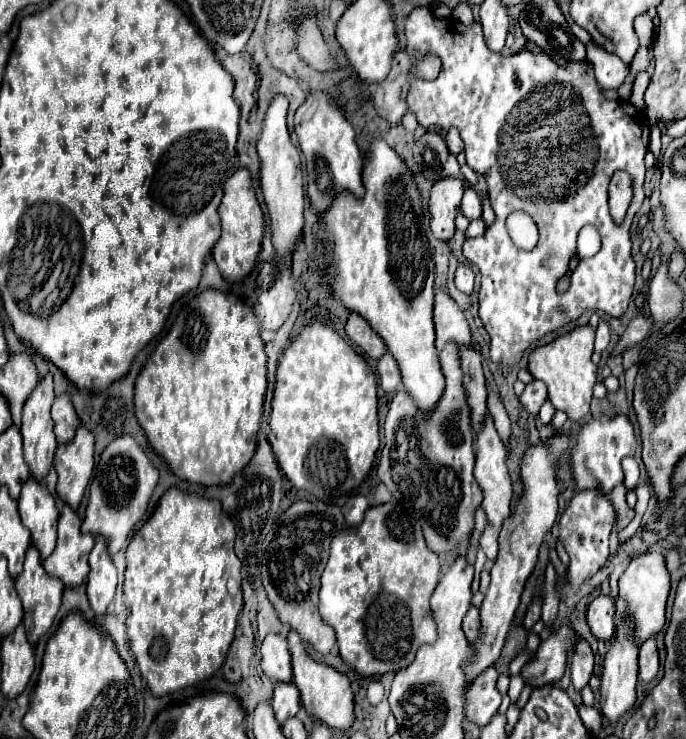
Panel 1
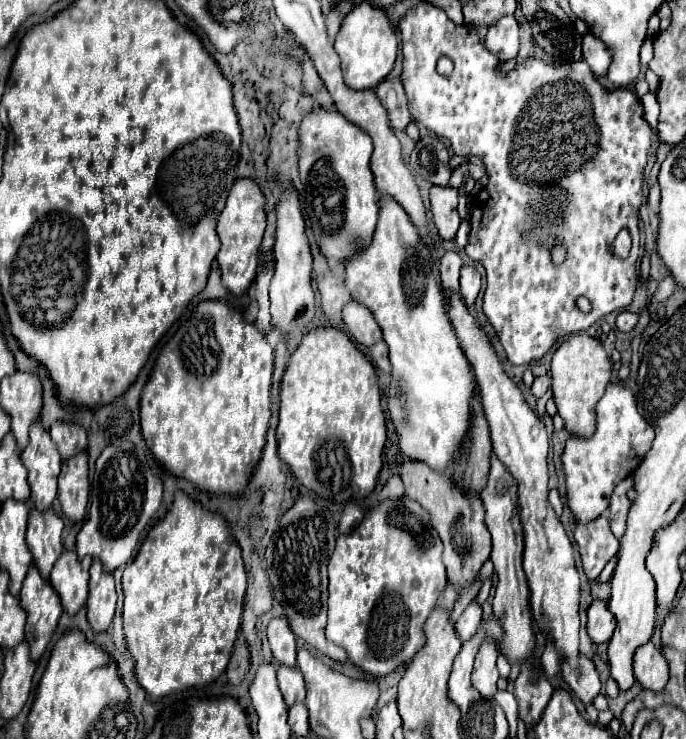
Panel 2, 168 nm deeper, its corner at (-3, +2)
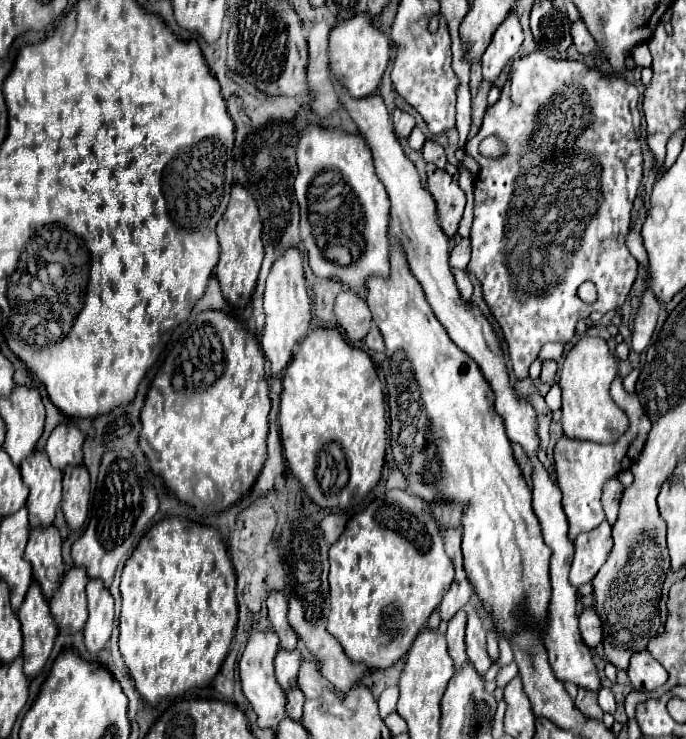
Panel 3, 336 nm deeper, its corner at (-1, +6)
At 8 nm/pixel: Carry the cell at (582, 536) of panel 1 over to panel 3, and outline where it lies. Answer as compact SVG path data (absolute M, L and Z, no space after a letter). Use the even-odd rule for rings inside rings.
M602 521L596 529L582 533L574 541L574 561L570 569L570 583L572 587L580 587L584 583L590 583L598 569L606 563L610 549L612 549L612 529L608 521Z

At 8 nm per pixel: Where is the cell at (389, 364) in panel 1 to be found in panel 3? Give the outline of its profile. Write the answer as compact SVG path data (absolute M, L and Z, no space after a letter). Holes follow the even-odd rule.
M374 325L374 327L370 329L370 333L366 335L364 343L366 343L366 347L372 349L372 351L384 351L384 341L382 341L382 335L380 335L380 331L378 331L376 325Z

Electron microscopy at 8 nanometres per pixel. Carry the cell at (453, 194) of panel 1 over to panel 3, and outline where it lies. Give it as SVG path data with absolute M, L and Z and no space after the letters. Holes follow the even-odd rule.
M428 163L428 191L436 201L438 219L444 233L448 237L454 237L462 217L464 203L466 203L466 197L458 187L458 181L446 171L440 171L438 167Z

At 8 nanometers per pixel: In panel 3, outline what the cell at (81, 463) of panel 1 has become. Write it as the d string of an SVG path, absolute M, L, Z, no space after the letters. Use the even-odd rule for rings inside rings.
M84 465L64 469L64 493L62 493L62 513L70 529L80 529L88 515L90 501L90 477Z

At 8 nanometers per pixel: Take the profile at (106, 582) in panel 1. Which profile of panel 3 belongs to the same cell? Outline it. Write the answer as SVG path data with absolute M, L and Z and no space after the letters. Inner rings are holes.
M98 579L86 585L88 595L88 623L84 627L84 643L90 653L98 653L110 639L114 623L114 599Z

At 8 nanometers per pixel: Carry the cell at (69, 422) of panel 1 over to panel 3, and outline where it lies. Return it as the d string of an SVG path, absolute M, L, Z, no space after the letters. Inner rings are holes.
M74 423L56 425L46 443L50 463L58 469L64 469L66 465L82 465L82 443L84 435Z

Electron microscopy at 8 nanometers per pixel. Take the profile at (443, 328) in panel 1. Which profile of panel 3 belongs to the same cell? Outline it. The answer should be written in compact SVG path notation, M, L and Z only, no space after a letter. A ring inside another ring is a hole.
M460 239L458 245L450 253L450 265L458 267L458 269L466 269L468 261L470 261L470 241L468 239Z

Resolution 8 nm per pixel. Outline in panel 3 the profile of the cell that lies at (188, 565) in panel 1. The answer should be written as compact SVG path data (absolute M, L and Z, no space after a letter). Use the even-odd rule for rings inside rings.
M166 517L154 523L140 539L120 579L120 653L144 701L156 705L164 697L178 698L190 689L212 683L230 651L238 621L236 571L220 531L178 517Z

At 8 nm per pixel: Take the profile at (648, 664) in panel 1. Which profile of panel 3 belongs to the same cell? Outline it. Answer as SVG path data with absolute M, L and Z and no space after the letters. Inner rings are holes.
M648 649L634 653L628 667L630 683L636 691L656 691L668 679L666 669L652 657Z

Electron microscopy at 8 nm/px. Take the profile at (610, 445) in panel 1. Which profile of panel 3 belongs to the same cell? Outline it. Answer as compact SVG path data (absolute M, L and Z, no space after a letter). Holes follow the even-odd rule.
M620 375L610 385L610 397L614 399L614 403L618 403L622 407L622 411L626 413L626 417L630 421L628 429L620 435L620 439L616 443L600 445L600 443L592 443L592 441L578 441L578 439L562 437L554 449L556 485L562 491L562 507L568 515L568 525L570 525L570 533L568 533L570 541L574 541L580 533L586 533L604 521L604 511L600 505L604 483L632 467L632 463L642 453L646 437L650 433L650 419L646 417L638 397L624 389Z

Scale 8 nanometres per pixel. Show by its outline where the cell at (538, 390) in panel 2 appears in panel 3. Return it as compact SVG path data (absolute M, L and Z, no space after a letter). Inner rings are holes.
M546 361L546 363L542 365L540 381L542 381L542 383L552 383L552 381L554 381L554 377L556 377L556 369L558 369L556 361Z

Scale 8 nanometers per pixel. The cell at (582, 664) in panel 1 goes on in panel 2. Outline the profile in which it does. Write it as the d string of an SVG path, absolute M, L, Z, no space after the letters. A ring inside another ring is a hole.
M580 657L580 669L576 673L572 673L572 669L568 669L568 665L562 665L562 675L564 675L564 681L570 685L570 689L574 691L574 695L584 705L592 703L594 697L602 689L602 683L600 683L594 663L590 659Z

